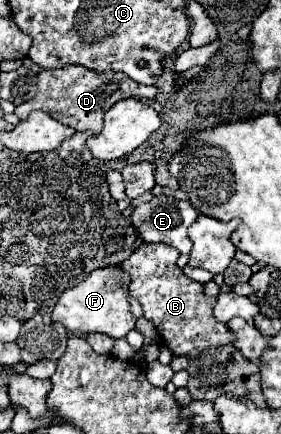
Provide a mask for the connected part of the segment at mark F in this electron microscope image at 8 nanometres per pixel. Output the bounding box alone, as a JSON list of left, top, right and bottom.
[53,267,135,339]

